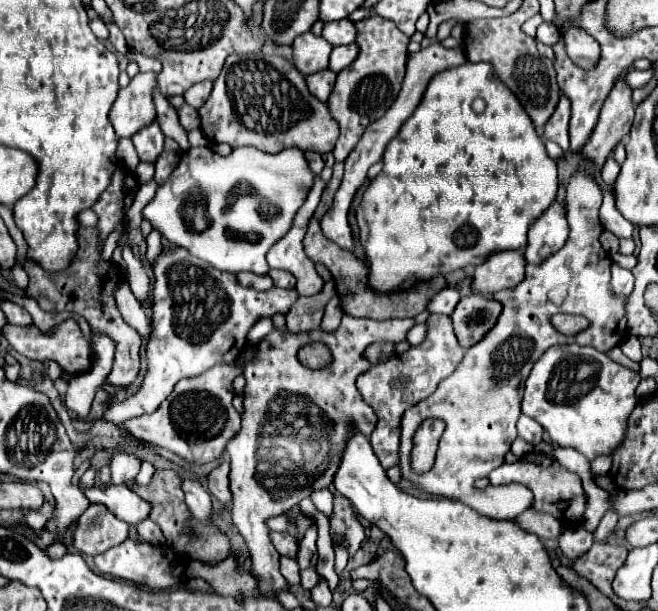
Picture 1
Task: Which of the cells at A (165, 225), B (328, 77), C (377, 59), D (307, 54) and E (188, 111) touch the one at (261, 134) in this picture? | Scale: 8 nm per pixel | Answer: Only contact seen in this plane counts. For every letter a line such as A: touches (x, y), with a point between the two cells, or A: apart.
A: touches (269, 151)
B: touches (312, 94)
C: touches (336, 123)
D: touches (296, 68)
E: touches (198, 117)

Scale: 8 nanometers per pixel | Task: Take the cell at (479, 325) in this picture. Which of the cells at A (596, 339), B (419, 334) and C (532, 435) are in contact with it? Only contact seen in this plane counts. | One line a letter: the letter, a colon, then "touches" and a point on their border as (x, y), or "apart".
A: touches (492, 326)
B: apart
C: apart

